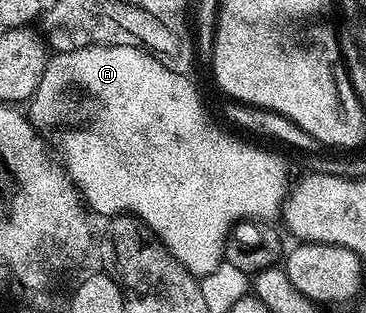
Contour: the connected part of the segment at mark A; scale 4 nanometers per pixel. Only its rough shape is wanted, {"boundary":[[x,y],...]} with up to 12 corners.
{"boundary":[[128,45],[59,51],[28,100],[85,206],[196,277],[273,220],[278,155]]}

